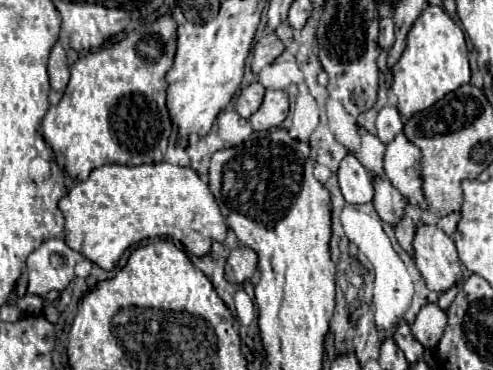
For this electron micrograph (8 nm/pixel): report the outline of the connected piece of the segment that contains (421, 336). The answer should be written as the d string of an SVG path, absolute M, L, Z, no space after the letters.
M426 304L416 314L416 322L412 324L412 334L424 348L434 348L444 334L446 320L448 320L446 310L442 310L438 304Z

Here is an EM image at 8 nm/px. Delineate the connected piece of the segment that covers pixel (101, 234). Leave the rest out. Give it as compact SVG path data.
M168 162L158 164L142 164L142 166L120 166L120 164L106 164L92 170L86 182L76 184L62 200L60 210L66 218L66 242L72 250L78 250L88 260L98 264L104 270L112 270L120 256L140 240L154 238L154 236L170 236L180 240L186 250L194 256L202 258L212 252L214 242L224 244L228 236L228 226L220 214L220 208L204 180L196 174L196 170L186 166L172 166Z

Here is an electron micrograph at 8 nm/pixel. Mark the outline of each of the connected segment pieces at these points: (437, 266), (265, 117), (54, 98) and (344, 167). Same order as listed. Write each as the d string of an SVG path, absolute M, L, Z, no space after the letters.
M420 224L414 236L414 262L434 292L444 292L462 276L454 240L446 236L436 224Z
M268 90L262 106L250 116L254 130L278 128L288 114L288 96L284 90Z
M60 40L52 46L50 58L48 58L48 76L50 76L50 86L52 86L50 104L56 104L56 102L60 102L60 98L68 86L68 78L70 78L66 52L64 52Z
M348 154L338 168L338 184L348 204L366 204L372 202L374 186L368 170L358 162L354 154Z

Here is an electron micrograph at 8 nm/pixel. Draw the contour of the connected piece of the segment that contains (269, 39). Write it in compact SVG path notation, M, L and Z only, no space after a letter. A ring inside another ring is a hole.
M268 32L256 42L252 50L252 72L258 74L264 66L272 64L282 52L284 52L284 44L280 42L280 38L274 32Z

